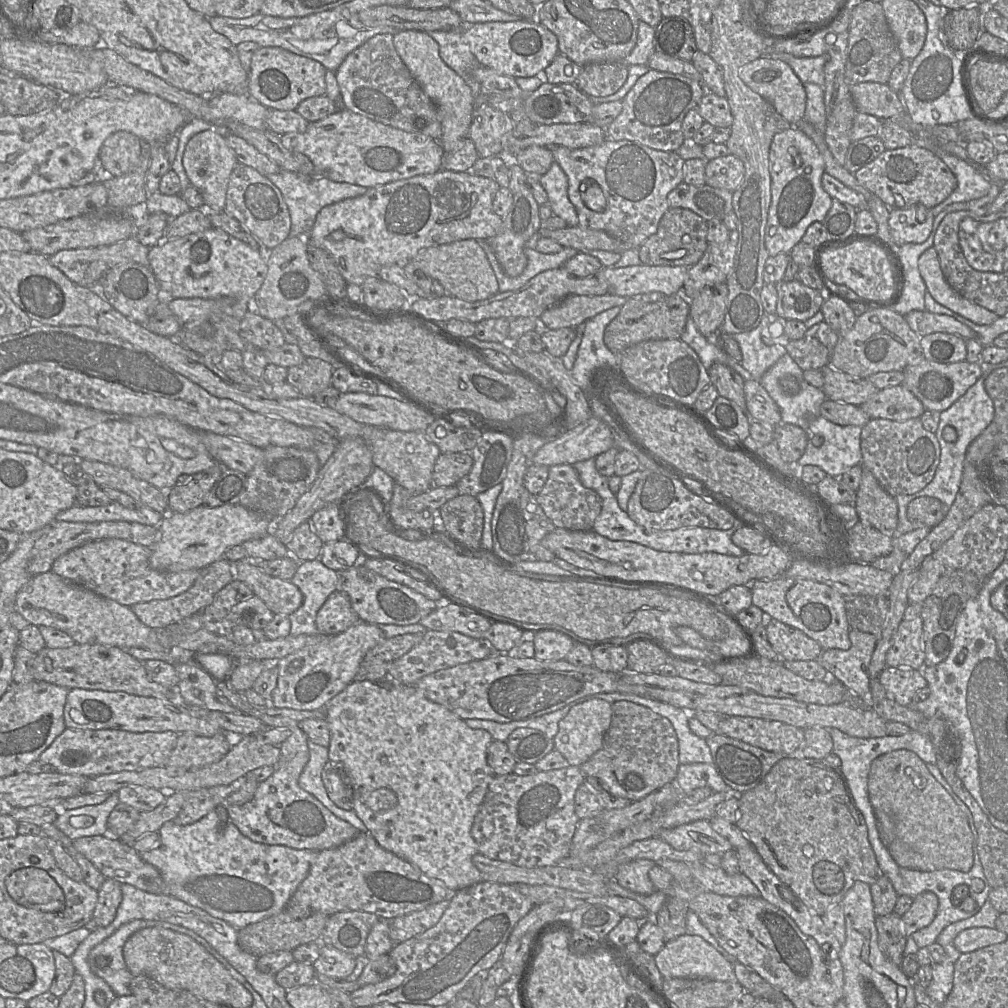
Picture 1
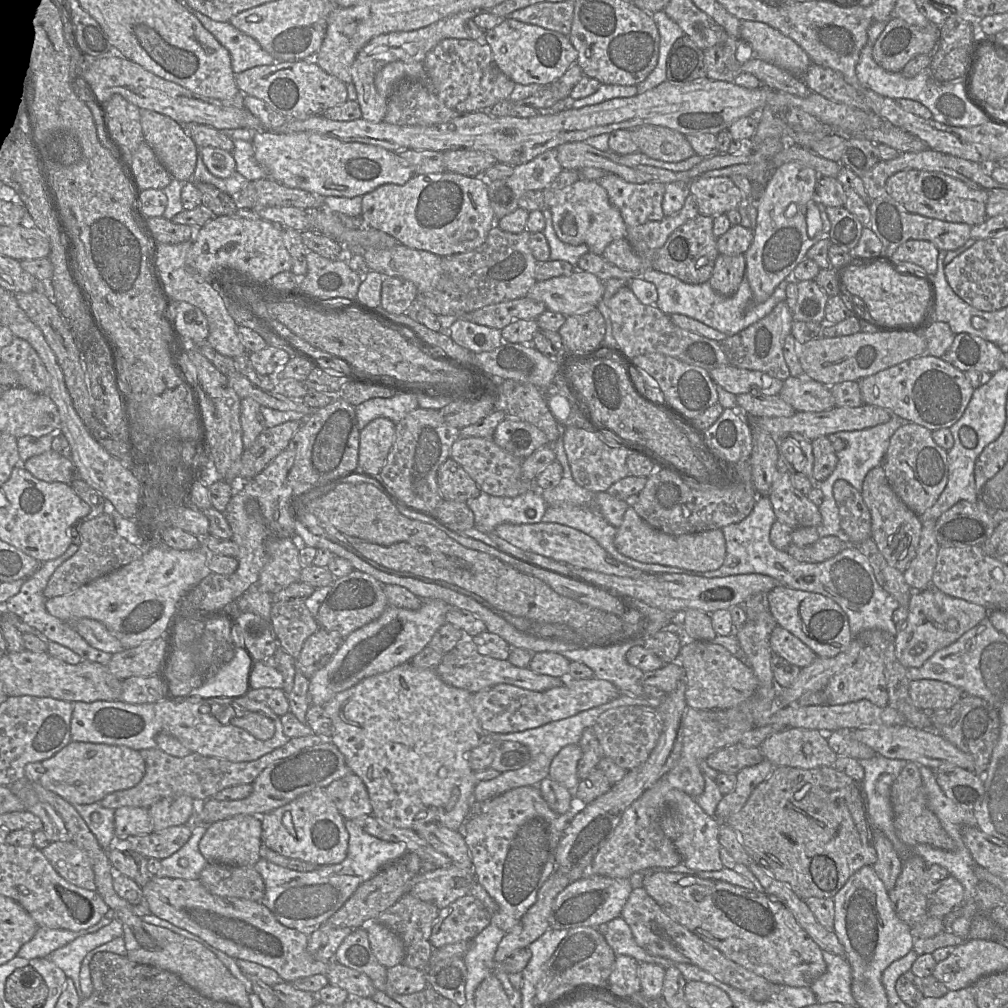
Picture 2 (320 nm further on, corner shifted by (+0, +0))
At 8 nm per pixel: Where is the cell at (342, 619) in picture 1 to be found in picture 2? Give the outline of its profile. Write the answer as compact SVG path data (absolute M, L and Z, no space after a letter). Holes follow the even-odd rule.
M320 627L304 642L296 659L296 672L300 670L309 680L316 671L329 662L343 641L344 638L340 633Z

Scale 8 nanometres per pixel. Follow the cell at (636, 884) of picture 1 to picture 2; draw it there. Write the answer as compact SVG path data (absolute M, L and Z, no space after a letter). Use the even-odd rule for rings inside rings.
M643 887L633 889L622 909L621 916L630 927L636 944L649 955L669 959L675 964L695 965L711 974L718 981L740 990L757 1002L767 1001L784 986L773 984L726 958L719 950L673 921Z

